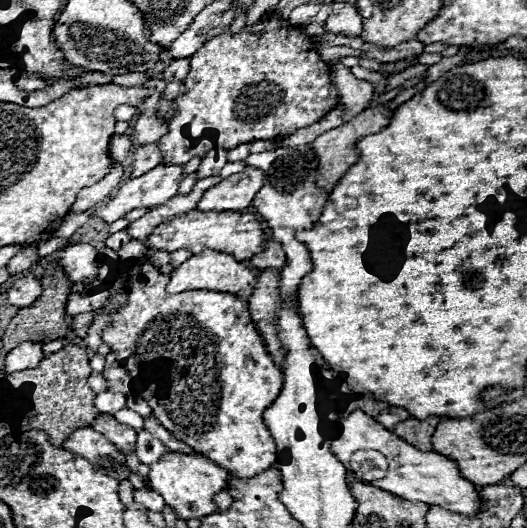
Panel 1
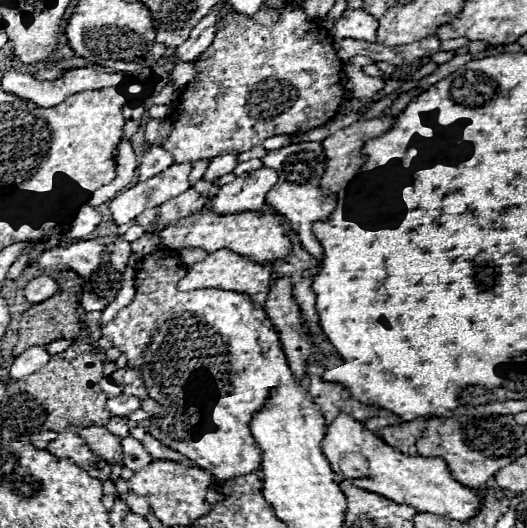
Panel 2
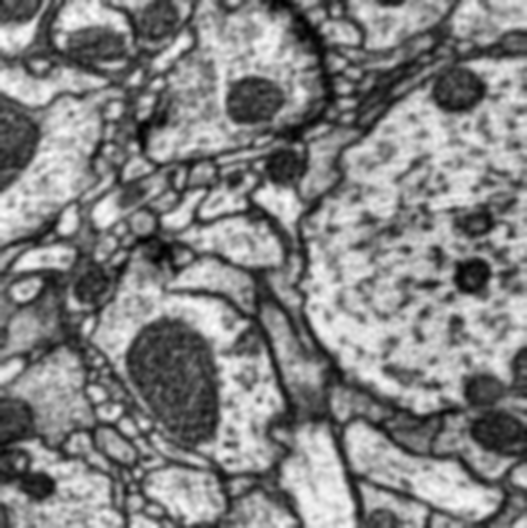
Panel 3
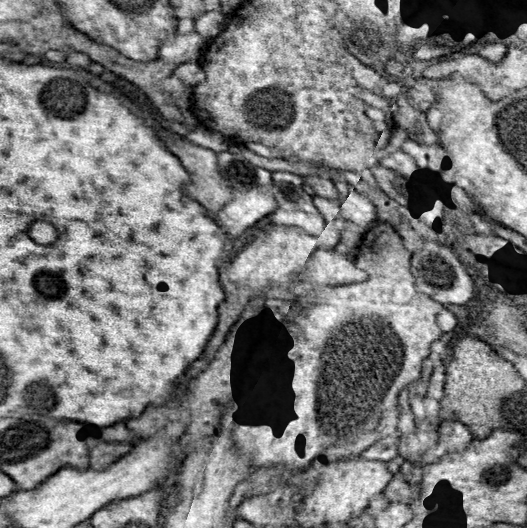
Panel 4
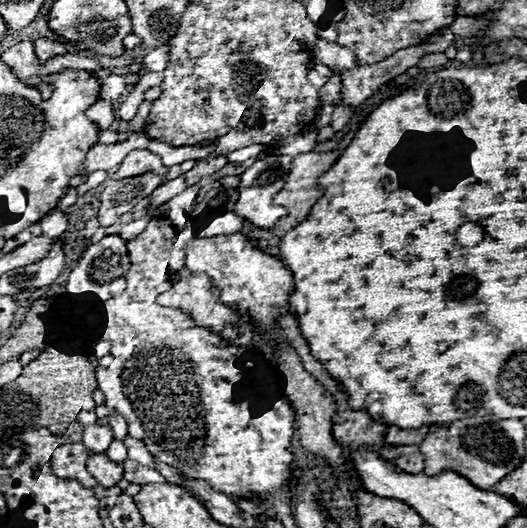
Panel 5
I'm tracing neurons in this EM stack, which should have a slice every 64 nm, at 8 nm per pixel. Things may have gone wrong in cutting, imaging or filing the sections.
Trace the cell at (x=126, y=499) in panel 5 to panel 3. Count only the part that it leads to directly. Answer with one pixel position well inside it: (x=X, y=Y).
(x=133, y=503)

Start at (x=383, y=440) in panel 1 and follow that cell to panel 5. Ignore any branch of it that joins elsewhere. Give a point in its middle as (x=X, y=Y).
(x=447, y=502)

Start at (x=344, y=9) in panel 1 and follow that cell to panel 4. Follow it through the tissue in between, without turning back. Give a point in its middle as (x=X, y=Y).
(x=183, y=47)

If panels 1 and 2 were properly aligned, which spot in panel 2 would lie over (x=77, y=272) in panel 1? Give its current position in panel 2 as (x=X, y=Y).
(x=91, y=270)

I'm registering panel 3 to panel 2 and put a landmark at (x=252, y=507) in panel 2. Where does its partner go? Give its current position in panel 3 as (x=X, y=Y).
(x=266, y=505)

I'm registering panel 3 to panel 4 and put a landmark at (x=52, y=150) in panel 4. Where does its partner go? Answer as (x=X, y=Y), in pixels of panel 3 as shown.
(x=468, y=140)

